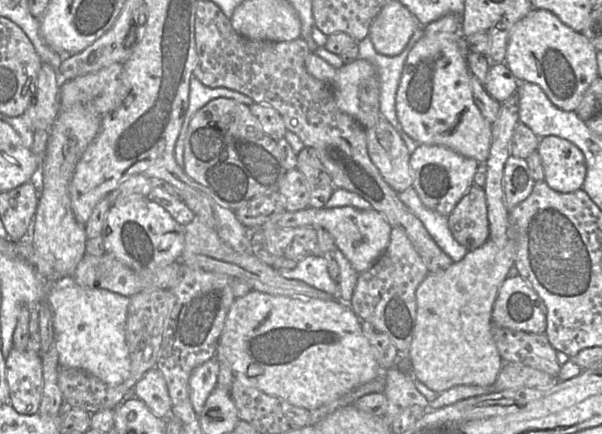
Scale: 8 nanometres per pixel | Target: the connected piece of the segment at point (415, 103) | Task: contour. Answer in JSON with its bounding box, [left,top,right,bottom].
[395,35,492,162]

